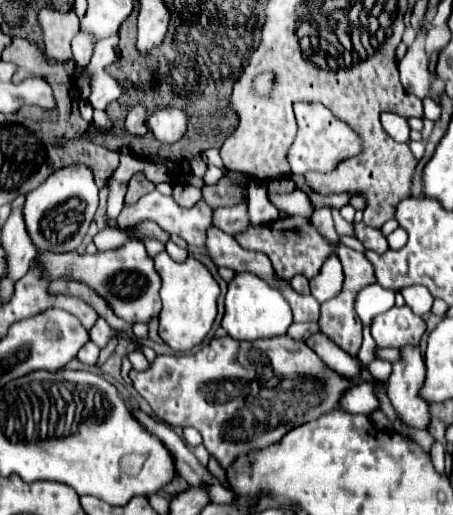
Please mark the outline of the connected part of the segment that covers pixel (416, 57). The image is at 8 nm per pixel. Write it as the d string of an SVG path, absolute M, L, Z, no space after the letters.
M420 25L418 35L412 45L408 45L406 55L398 61L400 81L406 91L412 95L424 99L430 95L430 75L428 75L428 55L424 51L424 39L426 39L426 27Z

